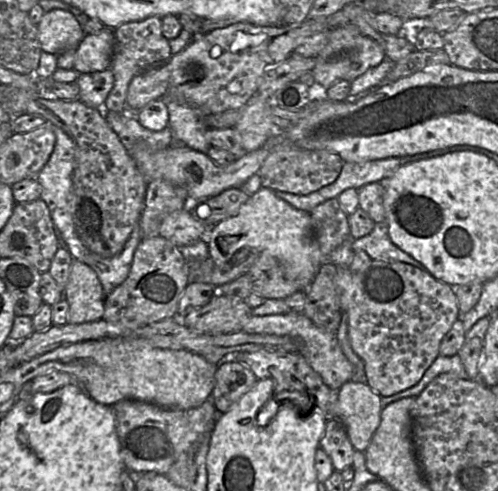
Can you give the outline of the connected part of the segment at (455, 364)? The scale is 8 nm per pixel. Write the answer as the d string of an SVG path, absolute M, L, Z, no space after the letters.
M458 354L453 356L439 355L427 369L422 379L415 386L391 396L381 397L382 408L401 398L416 398L434 378L442 373L451 373L459 378L468 379L468 375Z

